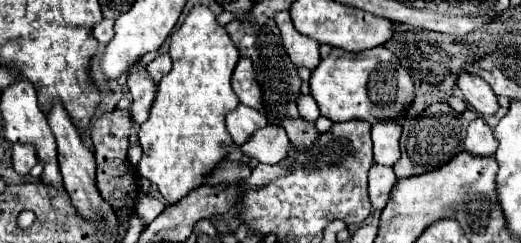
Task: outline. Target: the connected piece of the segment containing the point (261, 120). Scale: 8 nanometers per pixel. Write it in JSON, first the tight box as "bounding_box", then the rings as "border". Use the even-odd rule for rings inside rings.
{"bounding_box":[226,103,266,145],"border":[[[242,103],[226,115],[226,127],[236,145],[242,145],[256,129],[266,127],[266,123],[266,117],[258,109],[252,109]]]}

